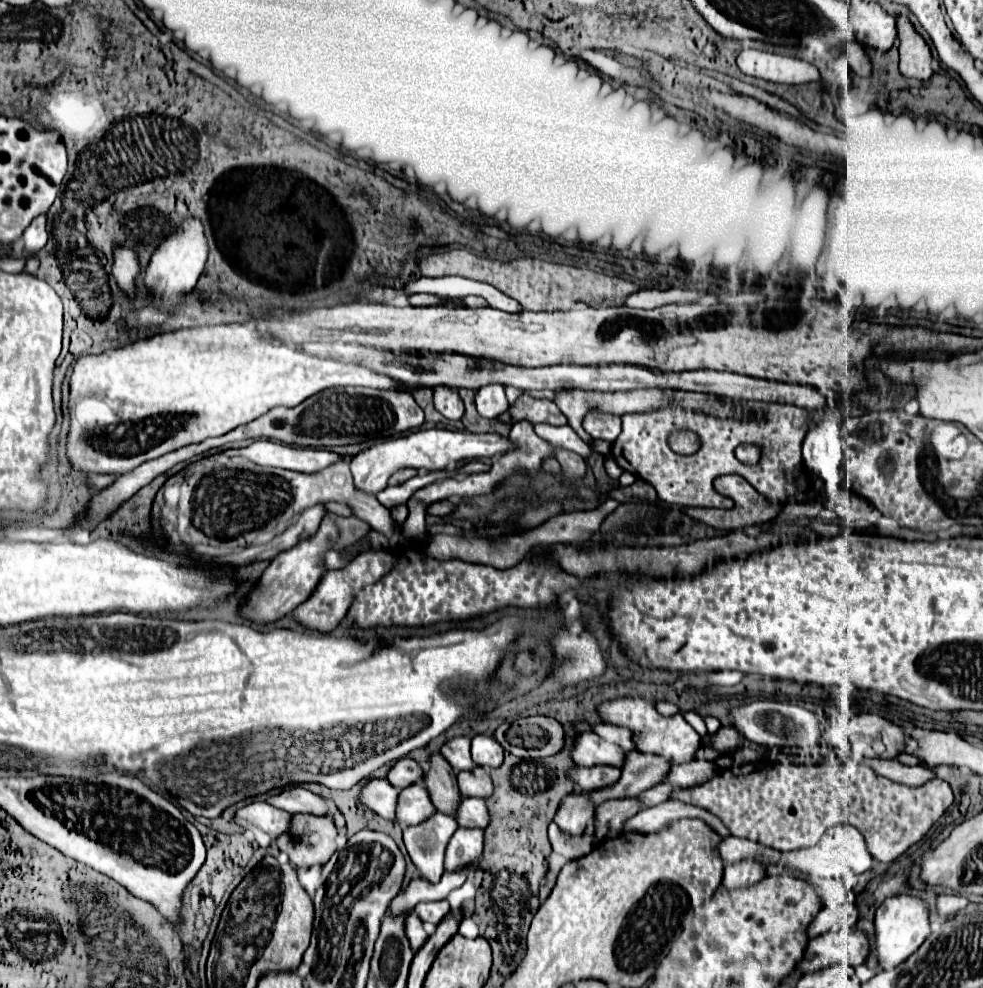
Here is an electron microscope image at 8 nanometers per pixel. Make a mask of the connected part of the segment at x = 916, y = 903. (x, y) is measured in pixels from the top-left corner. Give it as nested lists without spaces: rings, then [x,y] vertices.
[[[894,895],[888,897],[876,911],[876,951],[882,969],[896,967],[908,955],[912,955],[928,937],[930,921],[928,921],[928,905],[924,899],[912,895]]]

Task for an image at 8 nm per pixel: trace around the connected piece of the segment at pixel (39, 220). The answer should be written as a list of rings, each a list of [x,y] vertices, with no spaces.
[[[38,215],[24,231],[24,245],[26,251],[30,251],[32,255],[38,253],[48,241],[48,233],[46,233],[46,215]]]

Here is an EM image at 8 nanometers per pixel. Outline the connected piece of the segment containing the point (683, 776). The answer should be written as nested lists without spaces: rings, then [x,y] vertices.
[[[690,761],[686,765],[674,765],[666,777],[666,783],[674,783],[680,787],[686,785],[702,785],[702,781],[710,781],[714,773],[720,773],[714,761]]]

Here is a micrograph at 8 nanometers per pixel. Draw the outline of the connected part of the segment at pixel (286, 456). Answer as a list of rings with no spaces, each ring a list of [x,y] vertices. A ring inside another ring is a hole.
[[[258,439],[252,445],[240,449],[240,455],[256,465],[292,469],[302,473],[316,473],[332,463],[341,461],[341,456],[327,448],[288,447],[270,439]]]

